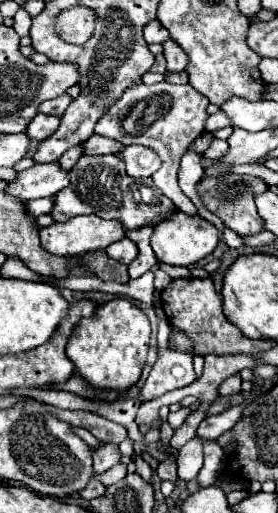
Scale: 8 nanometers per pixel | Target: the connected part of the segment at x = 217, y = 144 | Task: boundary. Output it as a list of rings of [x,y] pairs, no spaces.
[[[212,140],[212,144],[208,146],[208,150],[206,150],[202,156],[204,156],[204,158],[218,160],[220,156],[224,156],[226,150],[228,150],[228,142],[226,142],[226,140]]]

